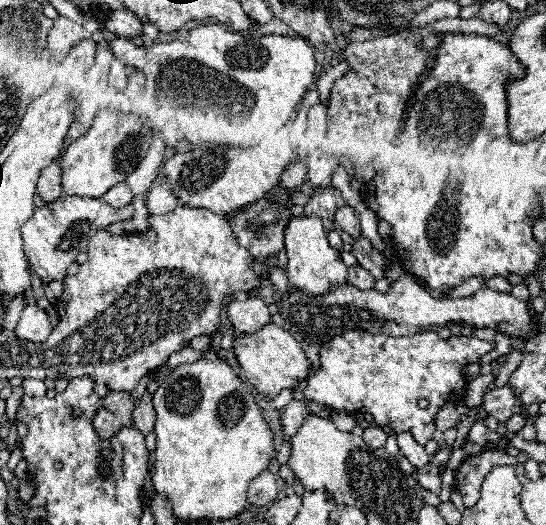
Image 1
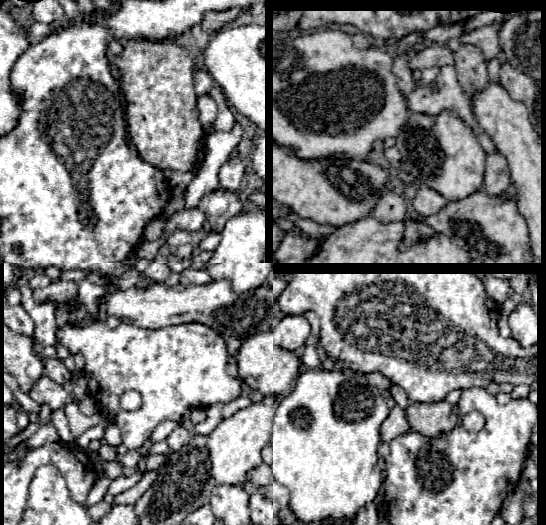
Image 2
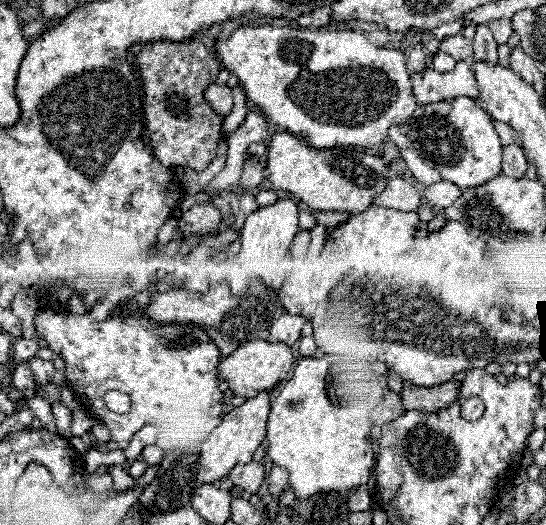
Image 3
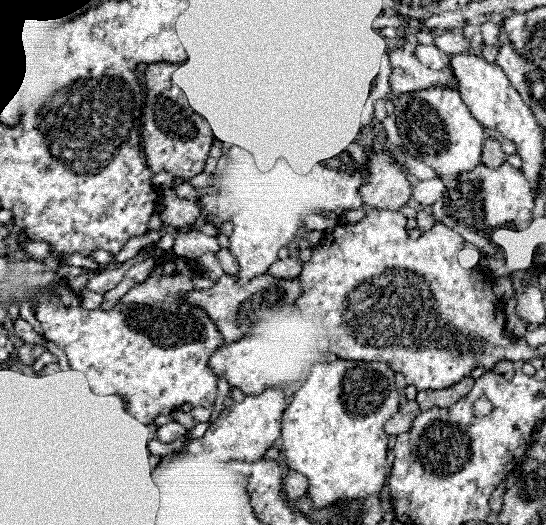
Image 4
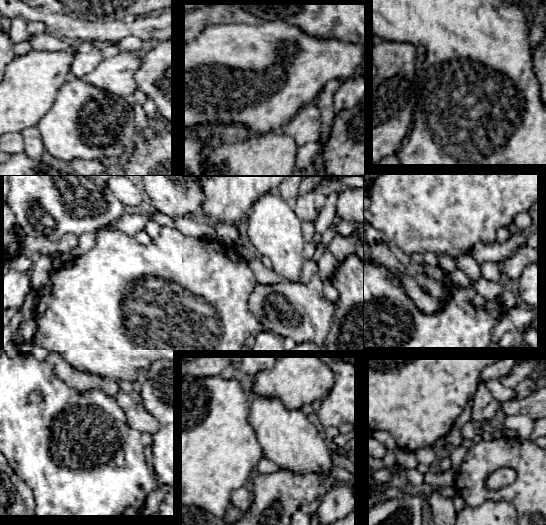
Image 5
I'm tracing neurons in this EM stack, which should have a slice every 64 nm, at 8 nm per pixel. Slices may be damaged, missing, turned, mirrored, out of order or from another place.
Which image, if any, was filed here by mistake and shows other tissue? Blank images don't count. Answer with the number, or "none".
none

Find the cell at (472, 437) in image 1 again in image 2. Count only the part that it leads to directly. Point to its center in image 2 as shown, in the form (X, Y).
(45, 436)

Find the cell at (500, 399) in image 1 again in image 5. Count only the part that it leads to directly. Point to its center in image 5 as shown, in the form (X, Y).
(524, 389)

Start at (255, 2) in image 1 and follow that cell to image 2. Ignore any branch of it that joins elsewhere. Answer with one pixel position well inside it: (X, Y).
(286, 21)

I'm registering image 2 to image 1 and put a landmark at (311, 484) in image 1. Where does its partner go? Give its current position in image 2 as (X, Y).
(241, 485)

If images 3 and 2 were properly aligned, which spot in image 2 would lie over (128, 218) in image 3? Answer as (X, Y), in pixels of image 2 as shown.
(113, 218)

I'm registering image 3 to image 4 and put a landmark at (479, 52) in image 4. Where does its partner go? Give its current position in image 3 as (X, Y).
(493, 49)

